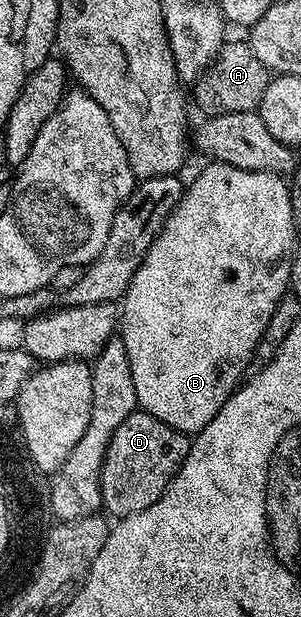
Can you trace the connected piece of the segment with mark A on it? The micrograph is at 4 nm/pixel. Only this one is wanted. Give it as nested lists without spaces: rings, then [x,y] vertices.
[[[226,42],[223,43],[210,65],[203,70],[202,75],[193,81],[192,100],[193,103],[195,100],[203,108],[203,113],[211,116],[233,112],[252,112],[257,109],[260,98],[264,98],[264,90],[270,79],[272,79],[271,73],[264,66],[264,62],[260,62],[260,58],[252,54],[249,43]]]

